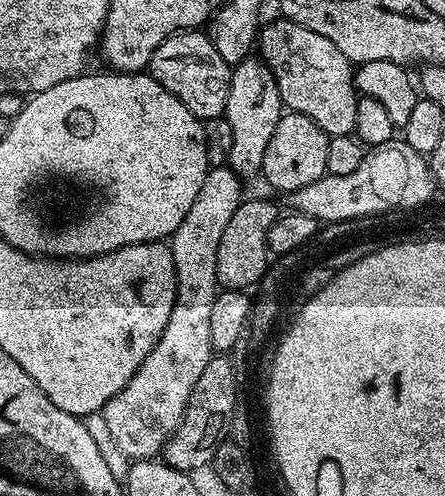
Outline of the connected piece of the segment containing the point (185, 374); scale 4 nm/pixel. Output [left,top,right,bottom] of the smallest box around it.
[103,166,243,461]

